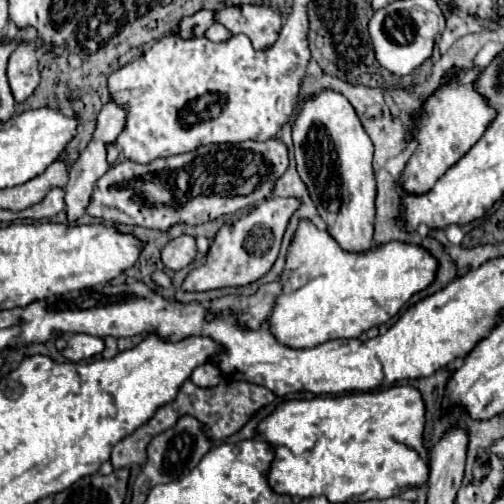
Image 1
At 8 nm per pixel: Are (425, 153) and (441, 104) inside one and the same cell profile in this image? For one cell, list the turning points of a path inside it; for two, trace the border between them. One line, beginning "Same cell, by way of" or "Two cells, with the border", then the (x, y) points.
Same cell, by way of (426, 128)

